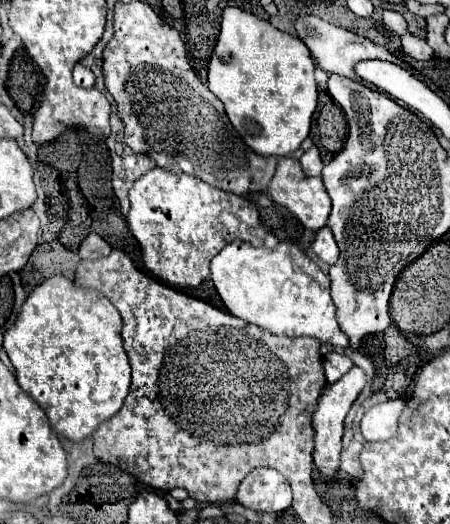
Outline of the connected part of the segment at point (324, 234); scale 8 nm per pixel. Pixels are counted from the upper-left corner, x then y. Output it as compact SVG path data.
M328 226L318 228L314 232L312 250L326 264L334 264L338 260L338 246L336 246L336 240L334 240L334 236L332 236L332 232L330 232Z

